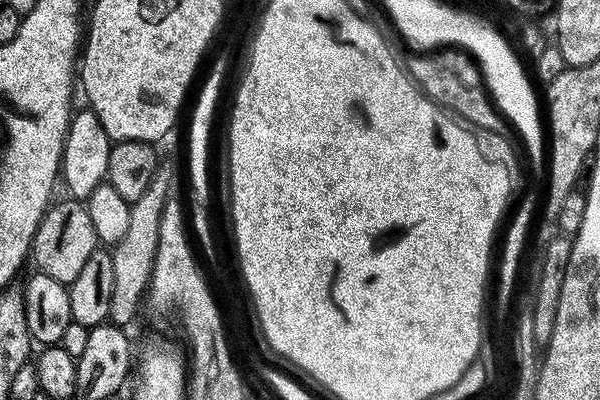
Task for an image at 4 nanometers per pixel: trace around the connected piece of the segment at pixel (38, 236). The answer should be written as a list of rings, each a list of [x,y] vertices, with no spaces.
[[[58,199],[49,207],[39,222],[37,233],[33,235],[31,260],[37,263],[36,271],[47,274],[47,278],[55,278],[55,282],[70,286],[82,273],[92,252],[99,248],[99,241],[86,205],[80,200],[64,199]]]

